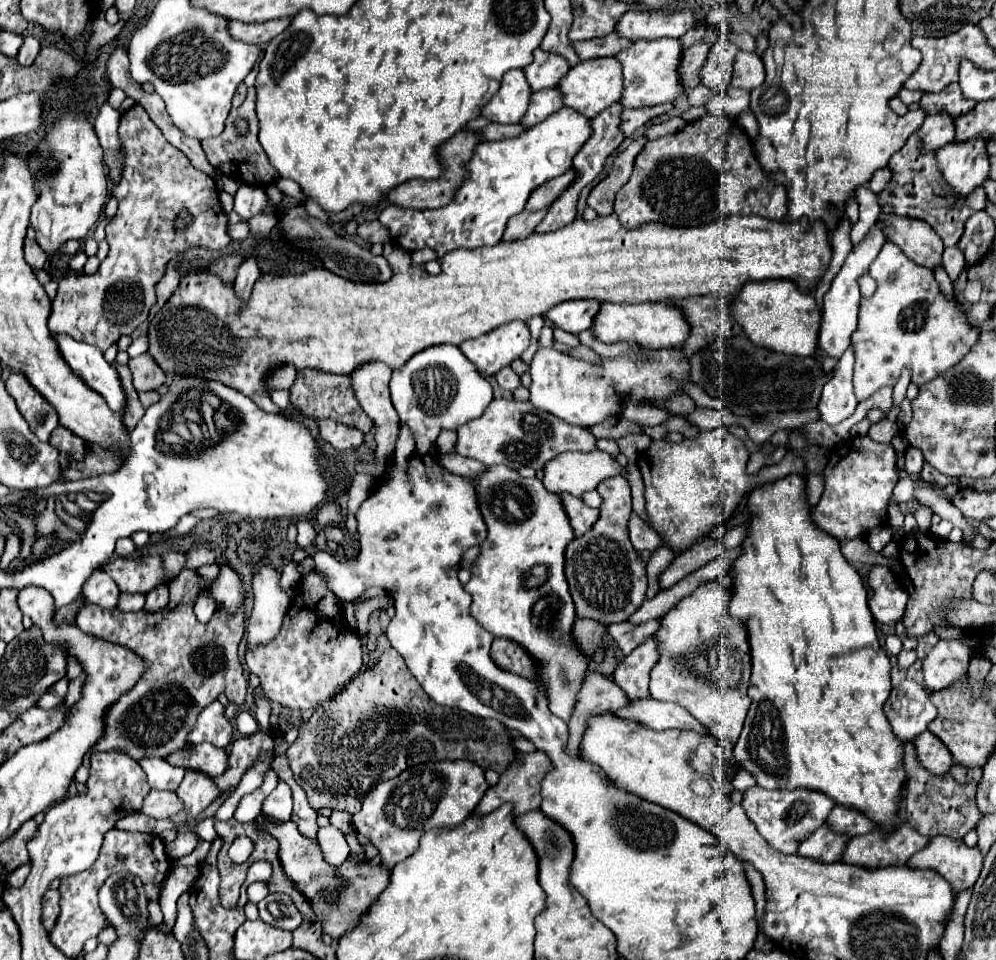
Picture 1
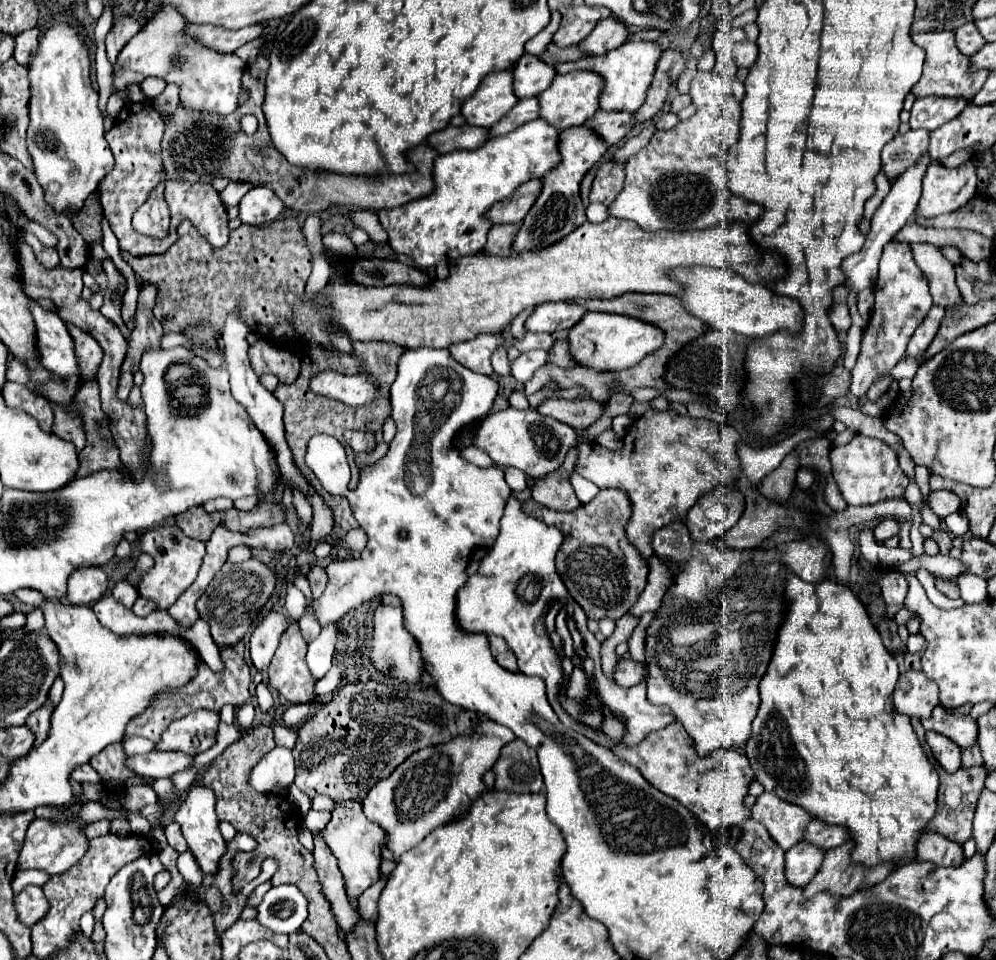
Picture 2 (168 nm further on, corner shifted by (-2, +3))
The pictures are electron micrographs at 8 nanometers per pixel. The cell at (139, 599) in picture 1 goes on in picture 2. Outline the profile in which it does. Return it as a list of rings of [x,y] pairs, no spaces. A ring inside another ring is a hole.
[[[121,580],[121,582],[115,584],[115,588],[111,590],[111,596],[113,596],[117,602],[121,602],[125,608],[131,608],[133,602],[139,598],[137,590],[135,590],[129,582],[125,582],[125,580]]]

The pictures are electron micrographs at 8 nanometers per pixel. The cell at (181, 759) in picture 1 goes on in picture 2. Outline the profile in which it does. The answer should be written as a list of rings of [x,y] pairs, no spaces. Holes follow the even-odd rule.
[[[153,750],[151,754],[145,756],[131,756],[127,766],[137,774],[157,780],[157,778],[169,778],[181,770],[189,770],[193,762],[195,754],[173,754],[173,752]]]

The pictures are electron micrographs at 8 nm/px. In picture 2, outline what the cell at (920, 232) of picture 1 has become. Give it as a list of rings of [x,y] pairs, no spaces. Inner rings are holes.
[[[909,244],[913,258],[921,272],[929,280],[931,296],[935,304],[941,304],[945,308],[953,308],[961,302],[957,284],[955,284],[955,268],[953,264],[943,256],[941,248],[935,244]]]

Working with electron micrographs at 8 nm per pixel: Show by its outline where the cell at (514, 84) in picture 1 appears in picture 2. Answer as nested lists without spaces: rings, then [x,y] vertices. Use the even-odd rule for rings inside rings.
[[[491,72],[481,82],[479,90],[463,104],[461,114],[471,126],[493,126],[519,102],[513,94],[513,72]]]

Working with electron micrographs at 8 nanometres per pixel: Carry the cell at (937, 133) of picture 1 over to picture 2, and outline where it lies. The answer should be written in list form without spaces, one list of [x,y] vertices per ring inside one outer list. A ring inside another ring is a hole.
[[[909,130],[907,134],[897,134],[893,142],[885,146],[881,152],[883,172],[889,180],[895,180],[901,170],[907,170],[907,166],[913,166],[921,154],[929,152],[929,130]]]

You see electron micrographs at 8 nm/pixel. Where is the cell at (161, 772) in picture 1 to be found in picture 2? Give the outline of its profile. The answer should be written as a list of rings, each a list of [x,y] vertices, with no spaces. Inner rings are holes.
[[[131,738],[127,742],[123,742],[123,748],[129,756],[137,756],[137,754],[149,754],[155,750],[155,744],[147,738]]]

